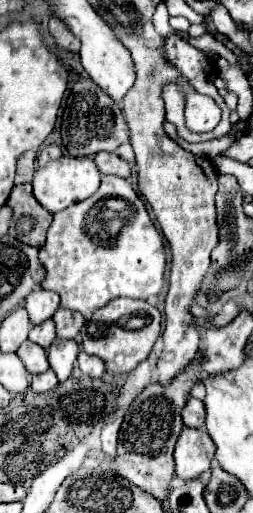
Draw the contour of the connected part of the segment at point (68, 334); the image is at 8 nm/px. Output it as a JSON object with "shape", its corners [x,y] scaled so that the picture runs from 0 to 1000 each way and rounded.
{"shape":[[[229,600],[213,612],[213,628],[221,628],[221,651],[237,659],[300,659],[300,651],[332,632],[332,616],[300,612],[292,604]]]}

